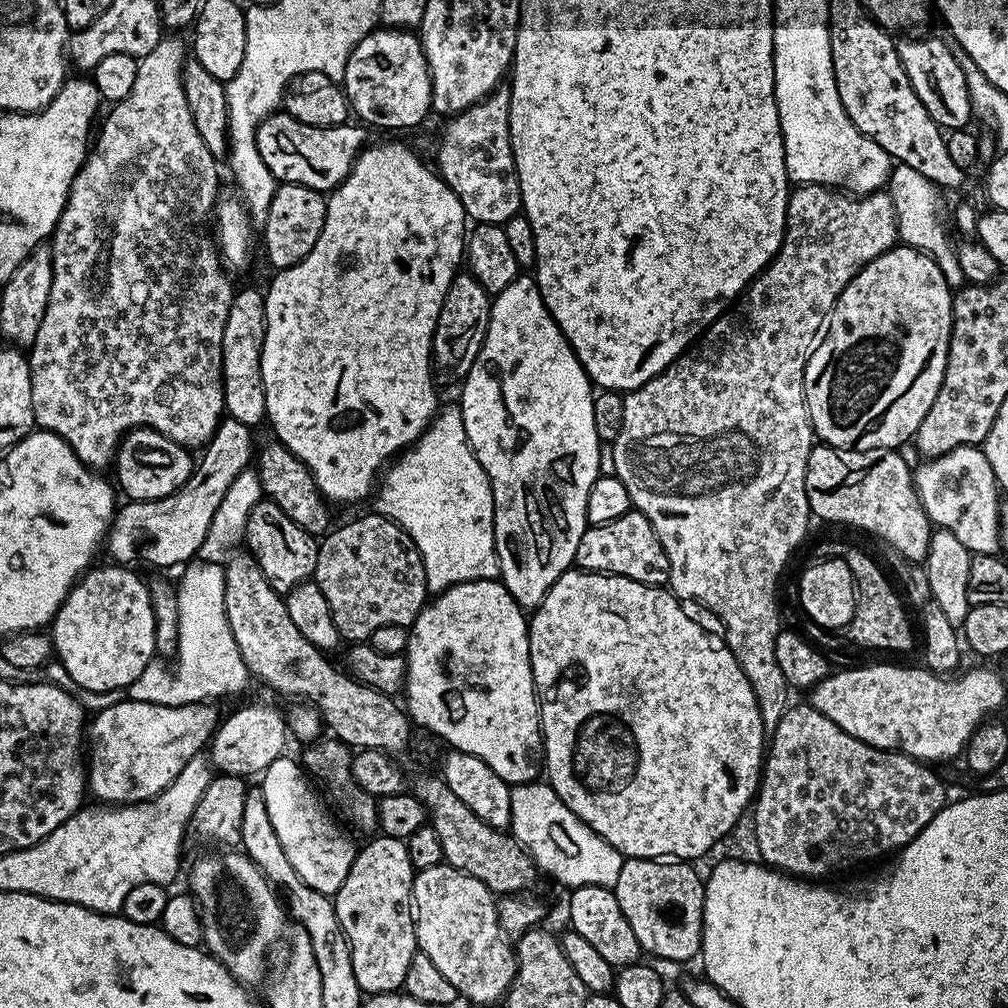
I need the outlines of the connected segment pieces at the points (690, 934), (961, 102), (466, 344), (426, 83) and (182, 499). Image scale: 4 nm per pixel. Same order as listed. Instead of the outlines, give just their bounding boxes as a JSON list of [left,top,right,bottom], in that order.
[[615,859,704,960],[896,36,974,129],[432,271,492,385],[342,27,432,128],[106,431,254,568]]

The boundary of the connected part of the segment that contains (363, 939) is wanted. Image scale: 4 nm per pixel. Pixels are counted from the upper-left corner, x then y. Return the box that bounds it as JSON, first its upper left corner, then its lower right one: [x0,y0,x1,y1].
[334,834,416,994]

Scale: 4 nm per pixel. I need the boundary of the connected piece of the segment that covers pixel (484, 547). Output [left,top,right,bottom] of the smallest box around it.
[375,407,500,594]

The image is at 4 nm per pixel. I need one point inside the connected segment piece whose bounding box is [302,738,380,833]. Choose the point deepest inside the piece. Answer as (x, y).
(328, 762)

